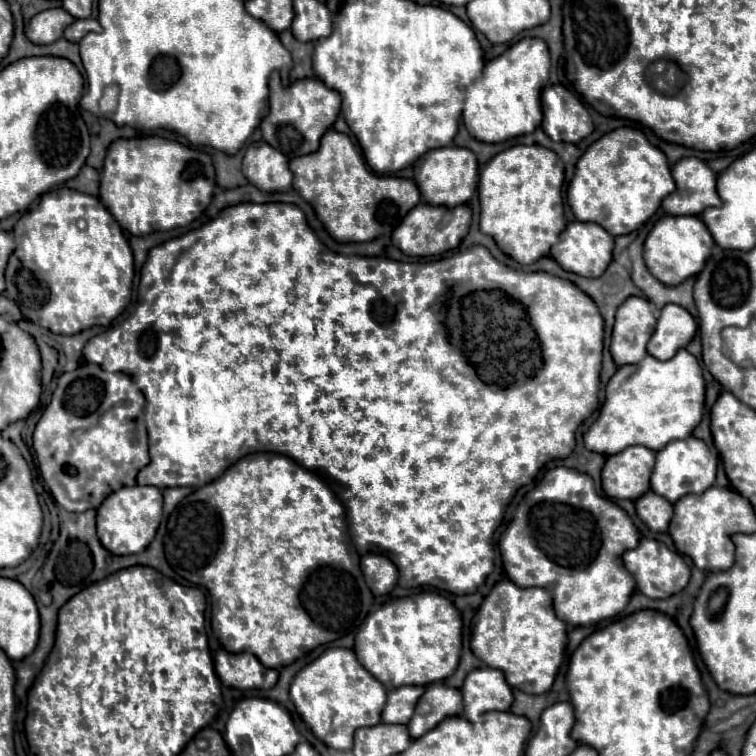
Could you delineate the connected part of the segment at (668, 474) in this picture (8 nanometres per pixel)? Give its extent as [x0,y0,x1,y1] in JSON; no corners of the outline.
[650,435,718,503]

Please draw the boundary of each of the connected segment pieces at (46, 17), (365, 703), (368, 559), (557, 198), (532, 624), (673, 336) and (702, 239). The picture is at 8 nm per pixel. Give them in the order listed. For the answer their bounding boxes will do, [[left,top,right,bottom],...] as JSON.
[[26,9,74,45],[290,647,386,751],[362,555,398,595],[478,145,566,265],[470,579,566,695],[648,305,694,361],[644,215,714,285]]

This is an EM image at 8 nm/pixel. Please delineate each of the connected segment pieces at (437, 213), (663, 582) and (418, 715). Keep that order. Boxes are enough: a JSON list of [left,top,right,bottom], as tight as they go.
[[392,203,472,257],[622,539,690,599],[408,683,464,739]]

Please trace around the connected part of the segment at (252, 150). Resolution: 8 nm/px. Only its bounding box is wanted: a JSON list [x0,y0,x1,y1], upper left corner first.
[242,141,292,193]

